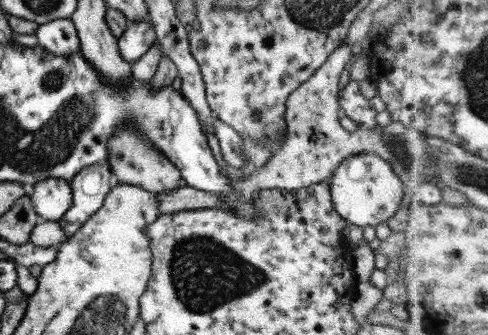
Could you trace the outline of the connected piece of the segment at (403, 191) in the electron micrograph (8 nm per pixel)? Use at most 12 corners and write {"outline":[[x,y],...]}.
{"outline":[[373,153],[331,174],[333,209],[348,224],[384,229],[408,185]]}

